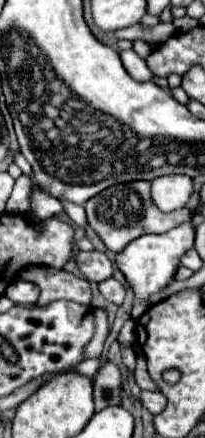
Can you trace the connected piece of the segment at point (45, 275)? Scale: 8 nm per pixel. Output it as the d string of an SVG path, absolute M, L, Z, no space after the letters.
M27 267L23 273L19 273L21 279L27 279L41 289L41 297L37 305L49 305L57 299L75 301L81 305L91 305L91 285L89 281L75 277L63 269L51 269L51 267Z

